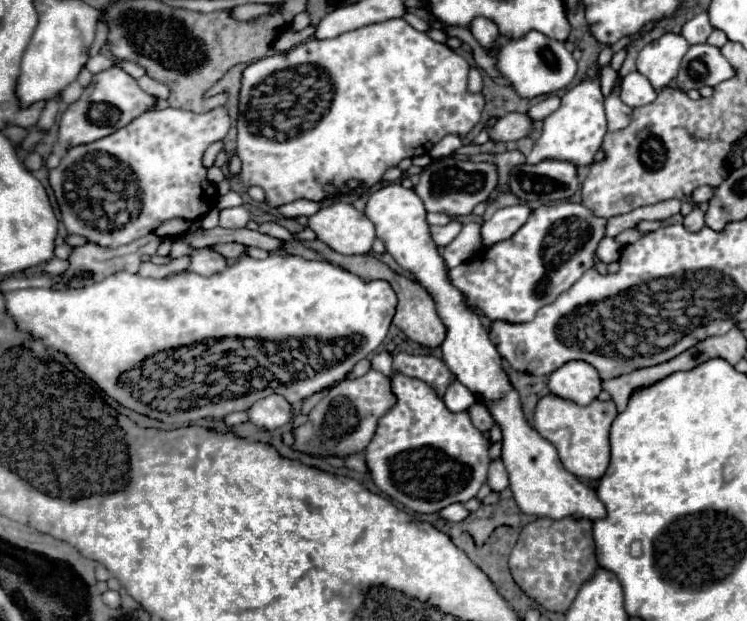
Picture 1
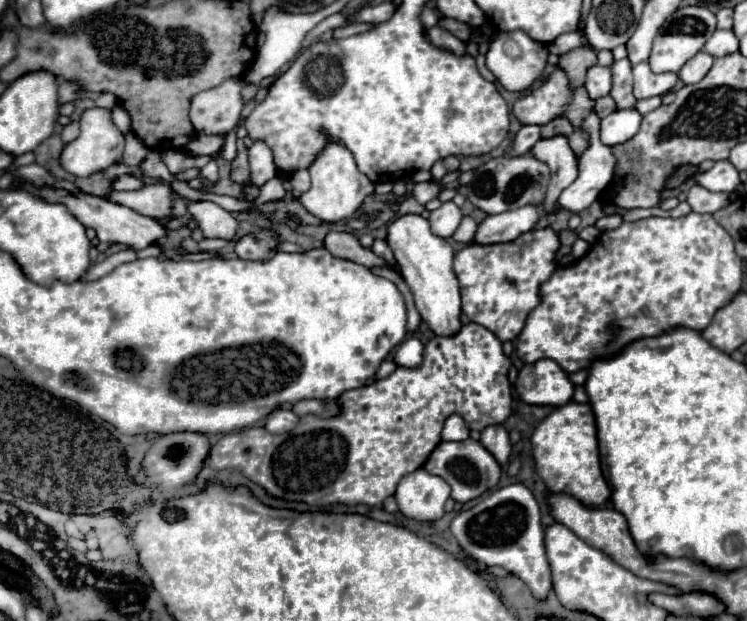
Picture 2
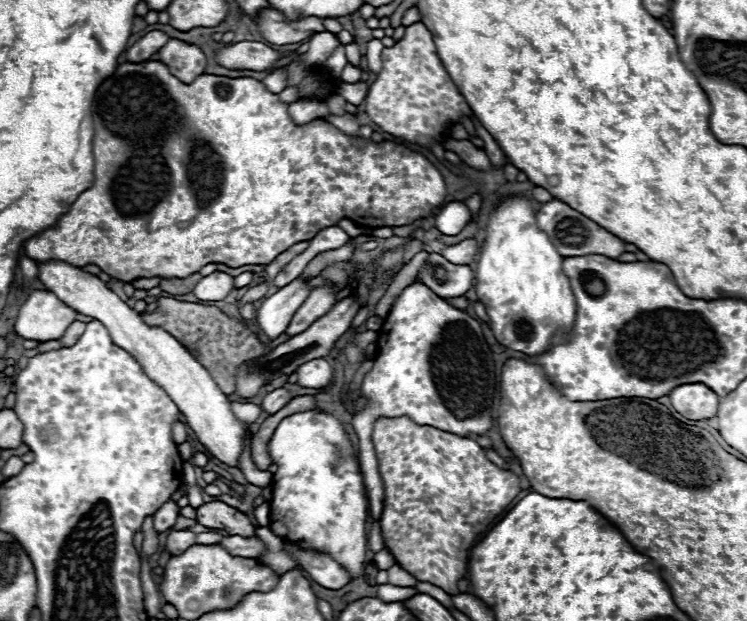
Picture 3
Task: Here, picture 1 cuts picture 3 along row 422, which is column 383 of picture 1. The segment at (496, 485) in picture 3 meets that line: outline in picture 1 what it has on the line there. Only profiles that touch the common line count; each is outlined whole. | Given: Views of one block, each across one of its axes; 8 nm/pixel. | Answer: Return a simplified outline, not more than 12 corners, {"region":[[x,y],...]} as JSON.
{"region":[[378,370],[342,380],[292,428],[292,450],[360,454],[394,404]]}

